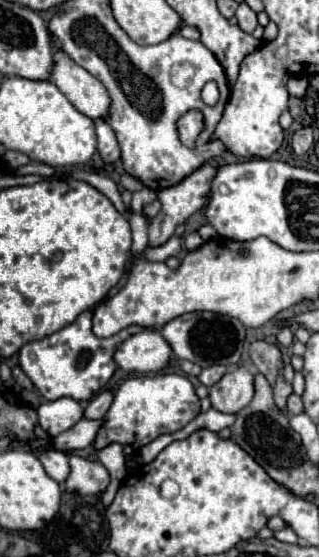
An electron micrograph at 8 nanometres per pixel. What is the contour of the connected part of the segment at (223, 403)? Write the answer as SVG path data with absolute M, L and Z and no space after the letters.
M238 366L236 370L228 372L218 384L208 390L212 408L222 414L236 414L240 412L254 396L254 378L244 368Z

